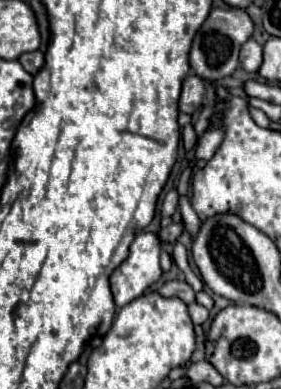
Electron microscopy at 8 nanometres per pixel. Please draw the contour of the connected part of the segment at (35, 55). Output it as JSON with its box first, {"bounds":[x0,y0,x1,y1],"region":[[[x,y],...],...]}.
{"bounds":[19,51,43,75],"region":[[[31,51],[31,53],[23,53],[19,57],[19,63],[23,65],[23,69],[31,75],[35,75],[41,67],[43,67],[43,53],[41,51]]]}

